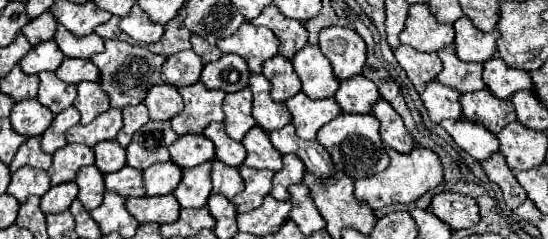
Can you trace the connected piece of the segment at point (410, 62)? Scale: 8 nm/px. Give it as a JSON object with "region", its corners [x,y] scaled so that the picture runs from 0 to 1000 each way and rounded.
{"region":[[[730,192],[719,218],[719,234],[723,234],[726,268],[741,293],[741,310],[763,393],[770,393],[777,351],[788,343],[799,318],[799,301],[807,293],[807,251],[799,243],[796,218],[777,226],[777,218],[759,218],[748,192]]]}

